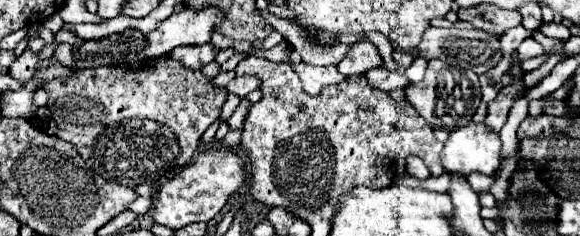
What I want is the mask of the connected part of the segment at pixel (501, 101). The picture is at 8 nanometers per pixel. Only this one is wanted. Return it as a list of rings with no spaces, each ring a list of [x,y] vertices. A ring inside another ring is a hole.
[[[520,82],[518,86],[508,86],[504,90],[500,90],[500,94],[488,104],[488,114],[486,114],[486,120],[484,124],[490,128],[490,130],[496,130],[500,132],[500,128],[506,124],[506,116],[512,108],[512,102],[514,98],[518,96],[518,92],[522,92],[526,86]]]

